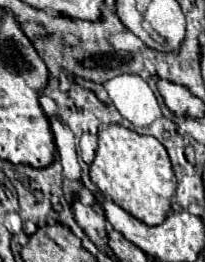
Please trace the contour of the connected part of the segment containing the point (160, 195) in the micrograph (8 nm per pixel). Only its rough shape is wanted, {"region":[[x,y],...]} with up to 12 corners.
{"region":[[121,125],[99,131],[89,175],[147,225],[177,189],[165,147]]}

